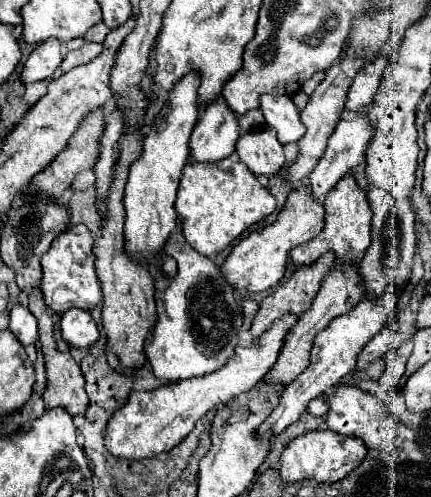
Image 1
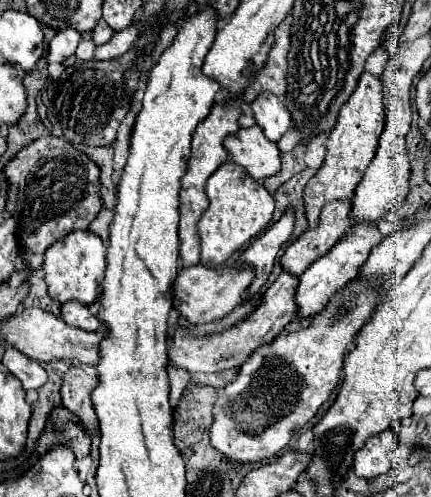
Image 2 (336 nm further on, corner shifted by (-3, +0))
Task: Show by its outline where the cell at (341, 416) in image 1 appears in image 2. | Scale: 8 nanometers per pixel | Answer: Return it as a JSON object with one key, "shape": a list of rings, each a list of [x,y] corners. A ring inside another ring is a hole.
{"shape":[[[385,429],[381,435],[373,437],[373,447],[361,447],[353,457],[357,475],[363,479],[371,479],[387,473],[391,469],[389,453],[393,451],[395,441],[399,443],[399,435],[395,435],[391,429]]]}

